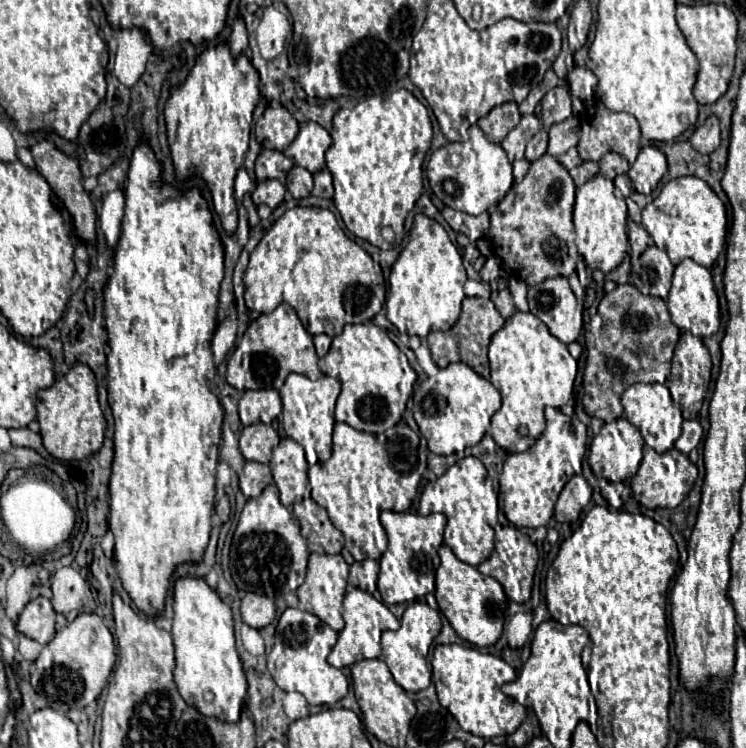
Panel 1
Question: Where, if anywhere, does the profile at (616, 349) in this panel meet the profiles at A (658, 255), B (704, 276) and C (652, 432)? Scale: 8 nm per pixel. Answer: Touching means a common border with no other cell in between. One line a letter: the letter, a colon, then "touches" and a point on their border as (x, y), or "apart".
A: touches (645, 293)
B: touches (670, 317)
C: touches (626, 389)

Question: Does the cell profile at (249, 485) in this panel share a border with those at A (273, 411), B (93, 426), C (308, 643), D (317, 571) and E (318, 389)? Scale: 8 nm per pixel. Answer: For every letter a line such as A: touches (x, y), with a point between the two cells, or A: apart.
A: apart
B: apart
C: apart
D: apart
E: apart

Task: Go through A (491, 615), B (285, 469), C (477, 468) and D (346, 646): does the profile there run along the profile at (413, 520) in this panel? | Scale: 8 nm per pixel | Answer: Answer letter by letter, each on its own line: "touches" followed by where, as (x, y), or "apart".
A: touches (434, 578)
B: apart
C: touches (441, 514)
D: touches (382, 600)

